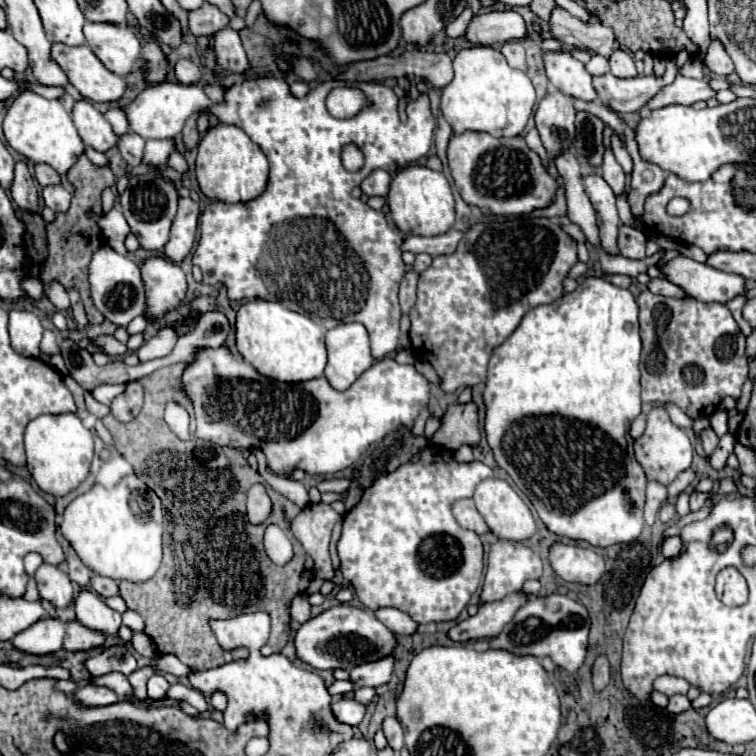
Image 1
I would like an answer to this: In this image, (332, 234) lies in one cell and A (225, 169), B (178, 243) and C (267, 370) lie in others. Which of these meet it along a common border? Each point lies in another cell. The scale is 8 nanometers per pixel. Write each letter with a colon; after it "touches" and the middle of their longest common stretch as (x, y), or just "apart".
A: touches (262, 151)
B: touches (199, 215)
C: touches (288, 309)

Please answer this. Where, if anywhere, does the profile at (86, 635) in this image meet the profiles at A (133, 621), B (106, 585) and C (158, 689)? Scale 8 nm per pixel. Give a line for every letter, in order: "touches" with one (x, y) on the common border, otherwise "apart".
A: apart
B: apart
C: apart

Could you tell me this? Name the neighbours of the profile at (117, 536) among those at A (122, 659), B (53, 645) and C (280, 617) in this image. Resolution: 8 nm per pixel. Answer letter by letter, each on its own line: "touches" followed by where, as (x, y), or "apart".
A: apart
B: apart
C: touches (161, 535)

